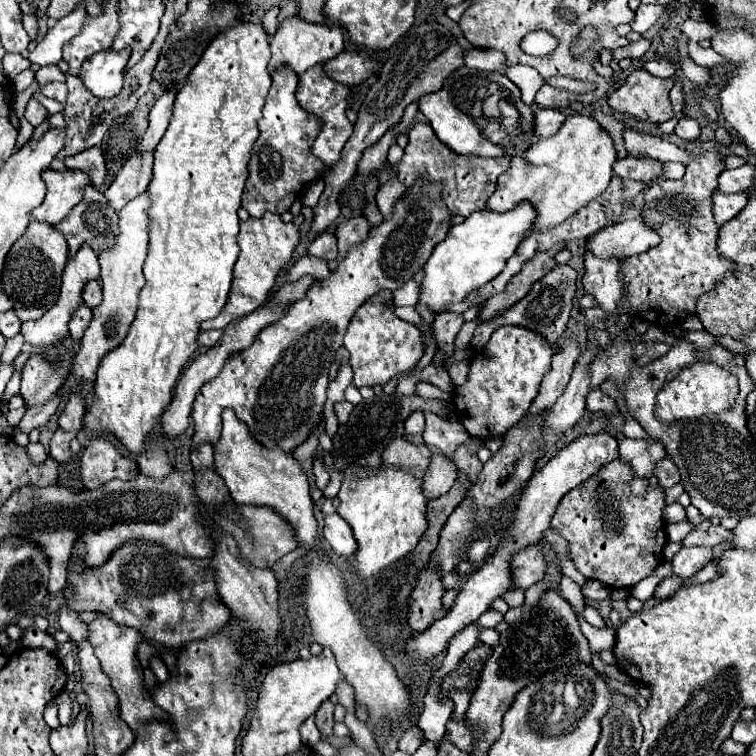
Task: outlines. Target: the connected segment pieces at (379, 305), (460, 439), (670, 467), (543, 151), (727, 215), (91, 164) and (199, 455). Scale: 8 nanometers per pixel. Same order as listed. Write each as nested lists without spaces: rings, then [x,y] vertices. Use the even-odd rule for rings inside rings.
[[[379,292],[373,298],[369,298],[353,316],[343,346],[351,354],[351,366],[355,372],[353,384],[357,388],[361,386],[385,386],[393,376],[401,372],[409,372],[417,366],[417,362],[423,356],[423,344],[421,344],[421,332],[417,326],[397,318],[391,308],[387,308],[383,302],[391,298],[391,292]]]
[[[423,412],[423,414],[425,414],[425,422],[427,422],[425,432],[423,432],[425,444],[437,446],[439,452],[449,462],[453,462],[453,452],[457,450],[459,444],[463,444],[469,438],[465,426],[461,422],[443,420],[443,418],[439,418],[437,414],[431,414],[431,412]]]
[[[667,456],[663,460],[659,460],[655,466],[657,468],[655,468],[653,474],[657,476],[657,480],[659,480],[659,484],[663,488],[671,488],[671,486],[679,484],[679,470],[677,470],[677,466]]]
[[[571,114],[557,134],[539,138],[523,158],[511,160],[509,170],[497,180],[497,190],[489,198],[489,208],[495,212],[507,212],[519,202],[529,200],[537,210],[537,230],[561,224],[589,200],[605,192],[613,176],[615,160],[617,152],[611,134],[591,116]]]
[[[715,192],[713,196],[713,216],[717,226],[723,226],[731,218],[735,218],[745,206],[747,206],[747,194],[737,192],[737,194],[719,194]]]
[[[93,146],[93,148],[87,148],[83,152],[79,152],[77,156],[69,156],[63,160],[65,166],[73,168],[73,170],[83,170],[91,176],[93,180],[93,186],[101,186],[103,180],[105,180],[105,158],[103,158],[103,152],[99,146]]]
[[[203,442],[199,448],[195,448],[191,452],[191,464],[193,464],[193,470],[213,468],[213,444]]]

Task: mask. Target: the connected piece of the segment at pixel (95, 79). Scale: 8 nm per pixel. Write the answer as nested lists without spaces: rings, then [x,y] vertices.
[[[131,48],[103,50],[85,60],[79,78],[99,98],[113,98],[123,88],[123,74],[129,62]]]

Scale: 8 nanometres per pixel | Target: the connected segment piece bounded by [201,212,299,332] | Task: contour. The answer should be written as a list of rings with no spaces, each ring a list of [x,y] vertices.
[[[269,212],[261,218],[249,218],[247,222],[241,222],[241,232],[239,232],[241,252],[235,262],[229,300],[217,318],[201,324],[201,332],[211,328],[225,328],[235,318],[241,318],[253,312],[255,308],[259,308],[261,304],[265,304],[279,272],[287,268],[289,260],[293,258],[293,250],[297,248],[297,244],[299,244],[299,226],[293,222],[283,222],[279,214]]]

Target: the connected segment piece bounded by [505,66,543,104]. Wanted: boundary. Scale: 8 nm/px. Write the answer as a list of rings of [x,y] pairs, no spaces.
[[[511,66],[511,68],[507,68],[505,76],[521,88],[521,94],[523,94],[521,98],[527,104],[535,102],[535,94],[543,86],[543,78],[539,76],[539,72],[535,68],[531,68],[531,66]]]

